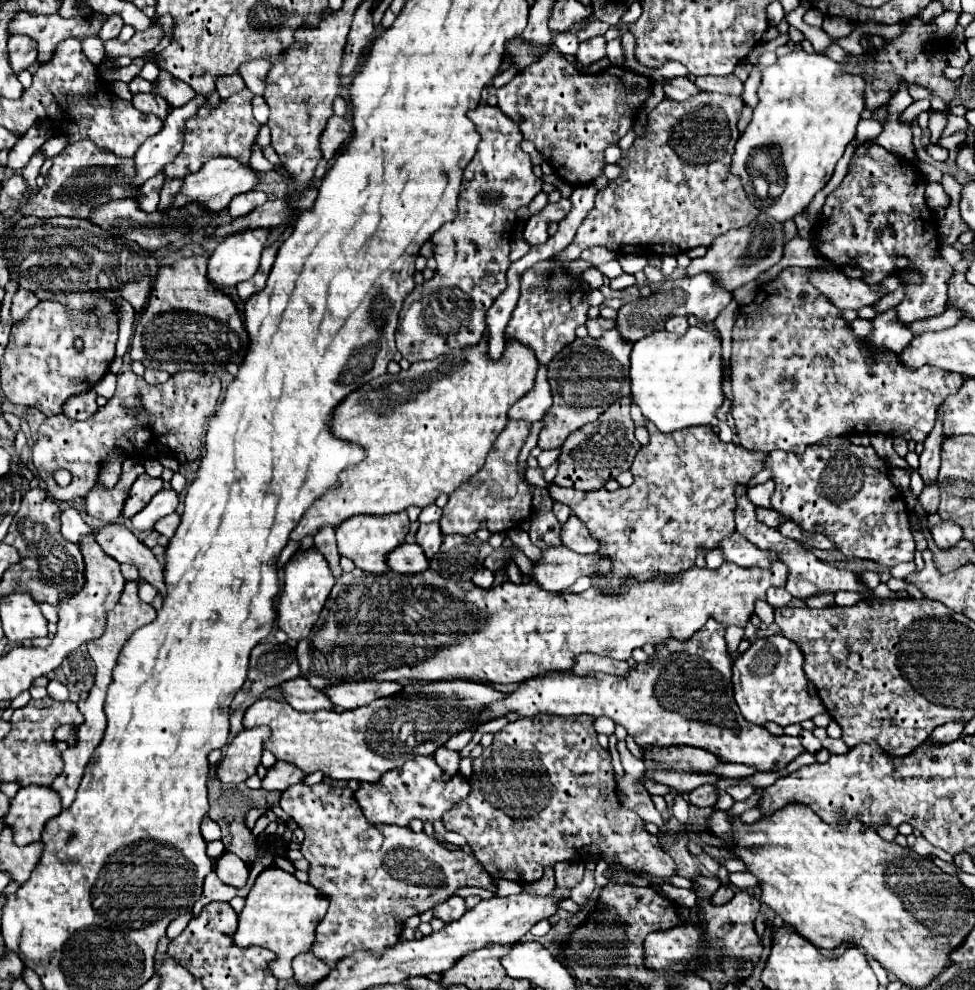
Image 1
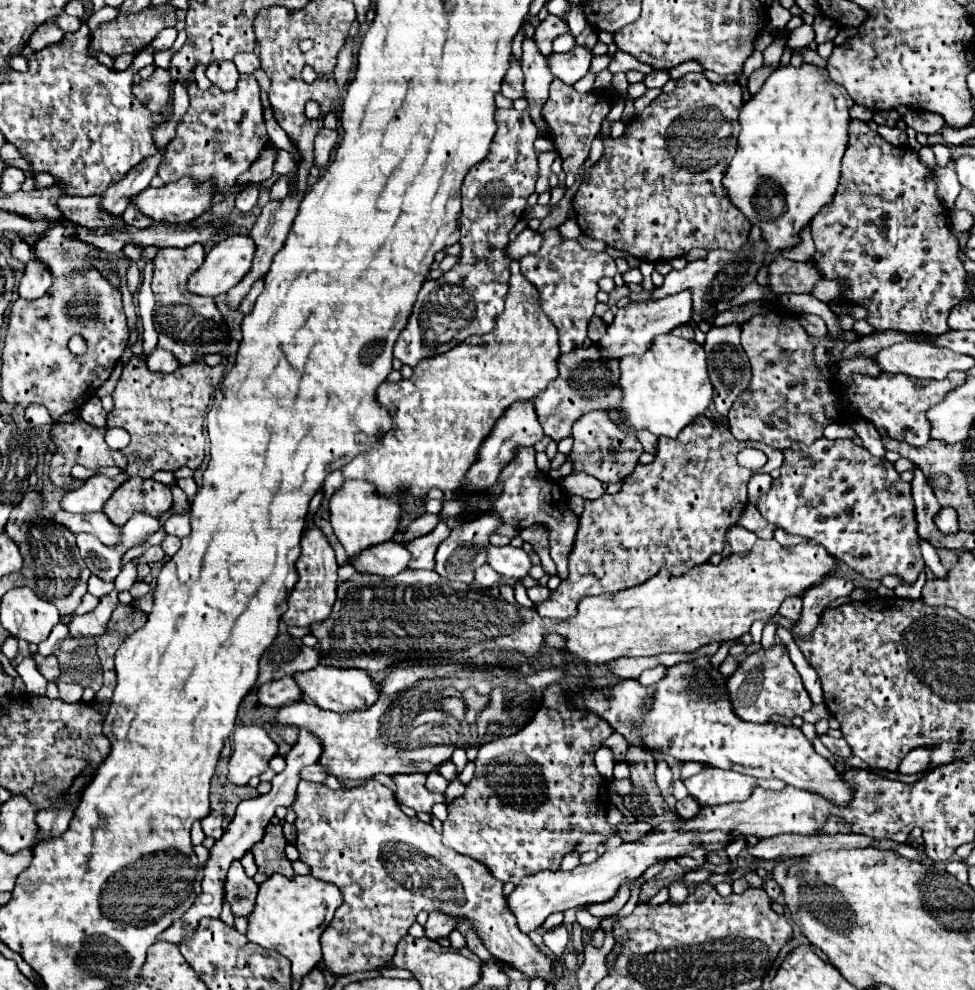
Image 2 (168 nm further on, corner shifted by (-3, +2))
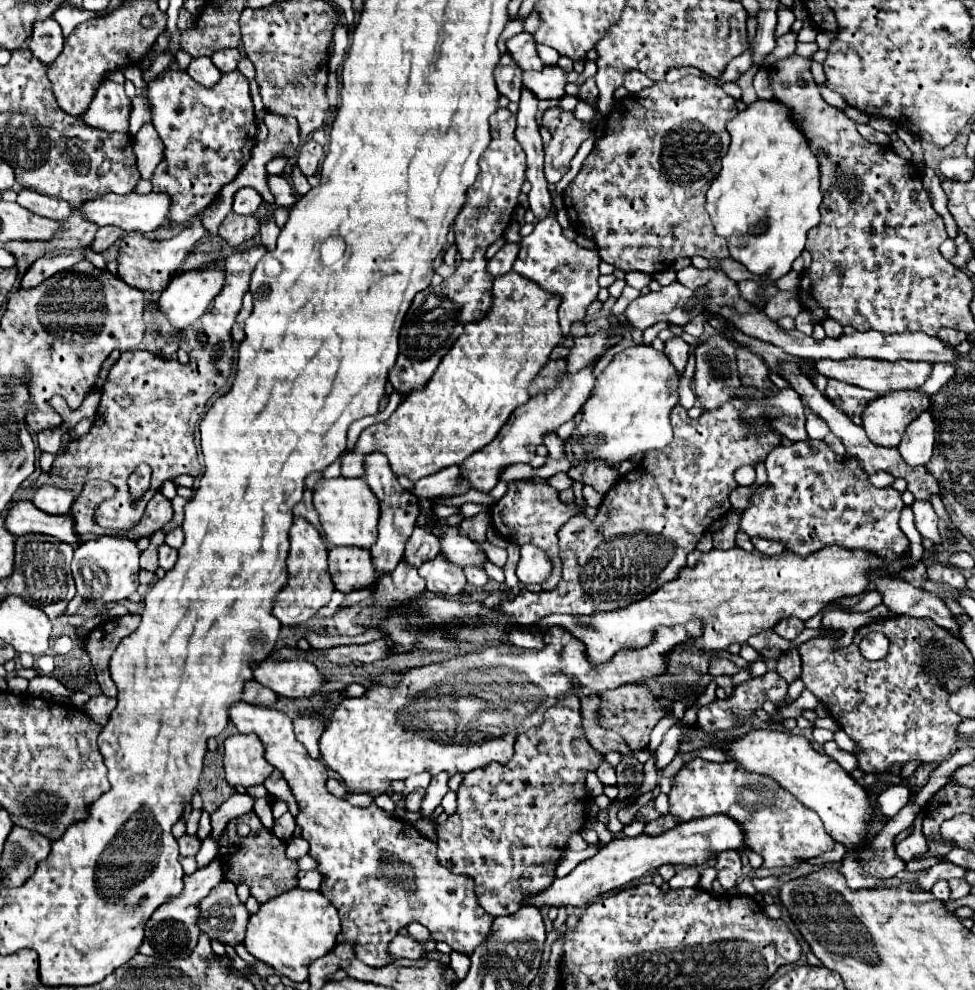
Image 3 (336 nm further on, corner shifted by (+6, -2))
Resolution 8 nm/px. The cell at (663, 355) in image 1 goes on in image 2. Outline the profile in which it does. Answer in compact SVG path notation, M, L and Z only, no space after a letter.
M671 333L657 337L657 341L653 341L653 345L643 355L621 357L619 385L623 389L623 401L617 409L609 409L609 413L619 423L619 411L625 411L625 431L629 431L631 425L633 431L649 429L657 437L677 437L681 429L691 425L697 417L705 415L713 403L713 385L707 373L705 349L695 341L687 341Z

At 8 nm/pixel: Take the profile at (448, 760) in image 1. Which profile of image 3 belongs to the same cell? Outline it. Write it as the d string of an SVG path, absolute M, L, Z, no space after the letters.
M416 789L416 791L412 791L410 795L408 795L408 799L406 799L406 809L410 811L410 813L416 813L418 809L420 809L420 803L422 803L422 797L424 797L424 789Z

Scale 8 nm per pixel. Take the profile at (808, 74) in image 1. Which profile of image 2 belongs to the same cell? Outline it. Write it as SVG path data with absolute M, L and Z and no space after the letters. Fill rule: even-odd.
M803 63L801 67L783 65L775 69L761 91L751 97L749 103L741 109L741 133L739 133L739 147L729 163L729 169L723 177L723 185L731 197L731 201L749 217L753 225L759 225L763 231L763 237L769 245L769 253L777 249L787 249L799 241L799 231L815 217L815 213L827 205L833 199L833 193L837 189L837 181L841 175L841 159L845 155L845 149L849 145L849 107L853 105L853 99L829 79L827 69L819 69L811 63ZM767 181L775 181L785 197L787 209L773 221L761 221L757 219L757 211L753 207L753 195L759 185L765 185Z

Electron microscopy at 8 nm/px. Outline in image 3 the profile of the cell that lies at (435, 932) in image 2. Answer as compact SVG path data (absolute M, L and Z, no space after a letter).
M396 935L388 945L388 953L392 957L392 963L398 959L420 959L422 953L426 953L428 949L434 949L432 939L422 945L422 943L416 943L412 937L402 937L402 935Z

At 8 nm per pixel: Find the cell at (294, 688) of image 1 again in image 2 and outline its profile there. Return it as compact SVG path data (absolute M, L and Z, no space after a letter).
M283 677L279 681L271 681L259 687L259 701L267 707L281 707L303 699L301 689L297 687L297 681L293 677Z

